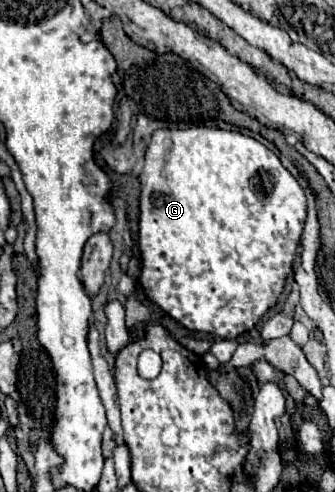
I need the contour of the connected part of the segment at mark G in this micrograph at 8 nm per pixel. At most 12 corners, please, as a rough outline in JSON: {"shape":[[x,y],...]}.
{"shape":[[155,130],[139,290],[187,330],[255,328],[307,216],[261,142]]}

